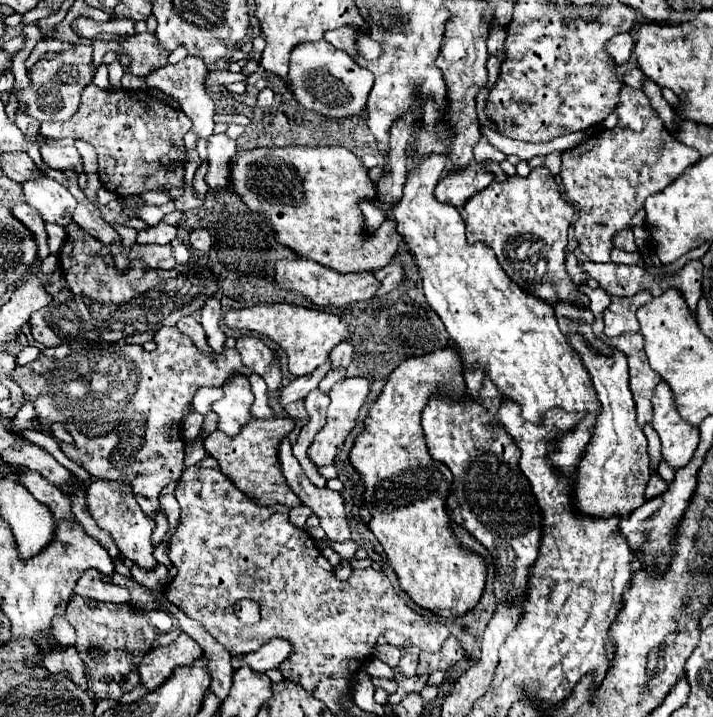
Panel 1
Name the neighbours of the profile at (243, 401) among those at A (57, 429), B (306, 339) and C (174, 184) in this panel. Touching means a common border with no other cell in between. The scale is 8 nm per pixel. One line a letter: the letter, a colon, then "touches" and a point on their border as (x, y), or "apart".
A: apart
B: apart
C: apart

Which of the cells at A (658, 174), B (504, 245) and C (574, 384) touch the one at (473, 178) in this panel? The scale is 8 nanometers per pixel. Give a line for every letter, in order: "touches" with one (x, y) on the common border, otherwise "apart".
A: apart
B: touches (476, 193)
C: touches (439, 200)

